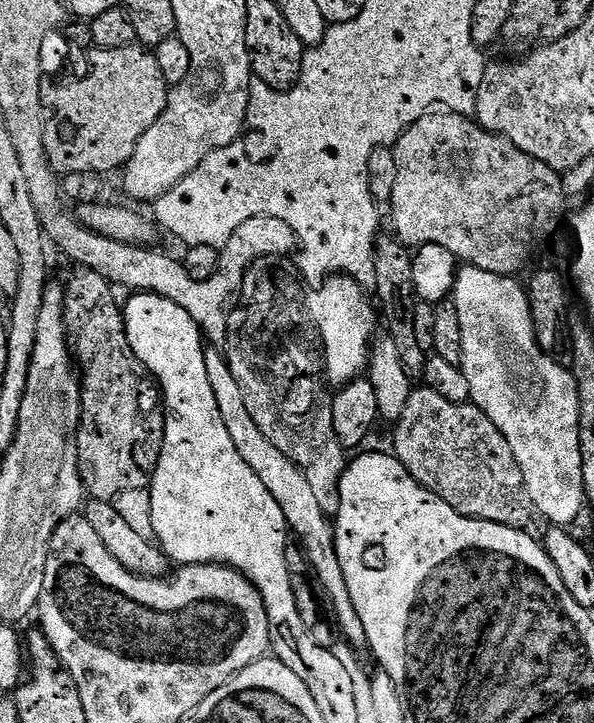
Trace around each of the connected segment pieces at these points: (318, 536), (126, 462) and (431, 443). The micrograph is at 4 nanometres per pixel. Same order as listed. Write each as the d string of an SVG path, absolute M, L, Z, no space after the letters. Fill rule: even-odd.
M208 346L204 349L204 357L206 358L206 370L210 374L210 384L214 386L214 394L222 410L222 420L226 422L226 430L230 430L230 438L234 438L234 446L238 454L242 454L250 470L254 470L254 474L262 478L262 486L270 490L274 502L278 502L291 535L295 537L300 547L304 549L305 556L312 563L319 587L323 591L325 588L329 598L332 599L332 608L336 611L334 620L342 636L342 631L344 631L344 636L349 640L348 644L353 649L363 649L367 645L368 638L362 626L362 618L358 618L358 610L354 610L354 602L346 586L346 574L342 574L342 562L338 562L336 530L329 512L322 510L322 502L318 502L313 487L306 480L306 474L302 474L296 462L278 450L277 446L266 438L262 428L255 424L255 419L250 416L246 408L246 400L242 398L242 389L237 379L234 378L234 374L231 373L225 353L219 347Z
M76 270L66 280L64 297L64 325L68 327L71 347L77 361L88 360L82 364L82 391L84 394L84 413L80 419L78 434L78 462L80 477L85 493L93 500L115 501L126 490L148 488L152 474L160 460L164 445L164 406L159 387L147 384L150 373L144 363L137 358L128 341L121 301L116 301L117 293L102 274L87 270Z
M421 386L413 391L407 414L400 417L395 428L396 459L402 462L402 466L406 466L409 474L423 488L429 488L455 512L469 516L472 520L485 520L511 528L529 527L528 523L531 522L532 516L534 517L534 509L518 458L514 458L514 450L510 450L510 442L506 442L502 430L498 430L498 426L494 426L494 422L486 418L481 408L477 408L471 402L467 404L450 402L450 398L442 398L442 394L438 394L432 388ZM411 416L416 416L413 424Z

